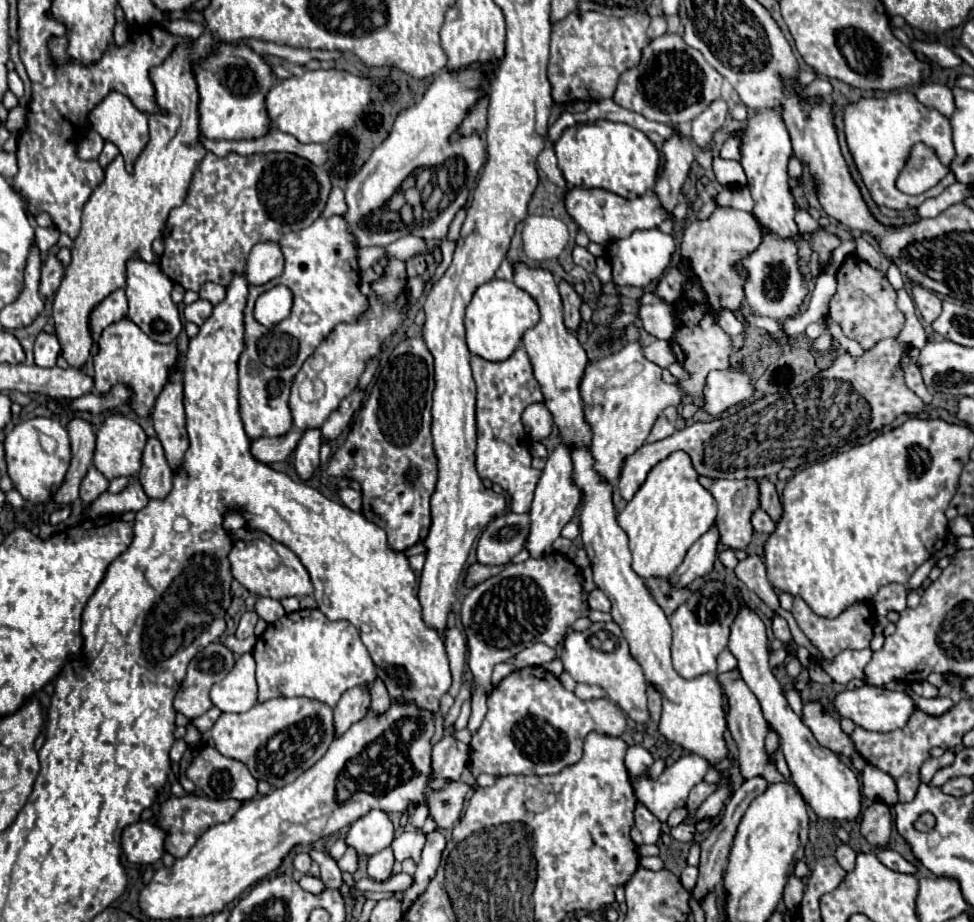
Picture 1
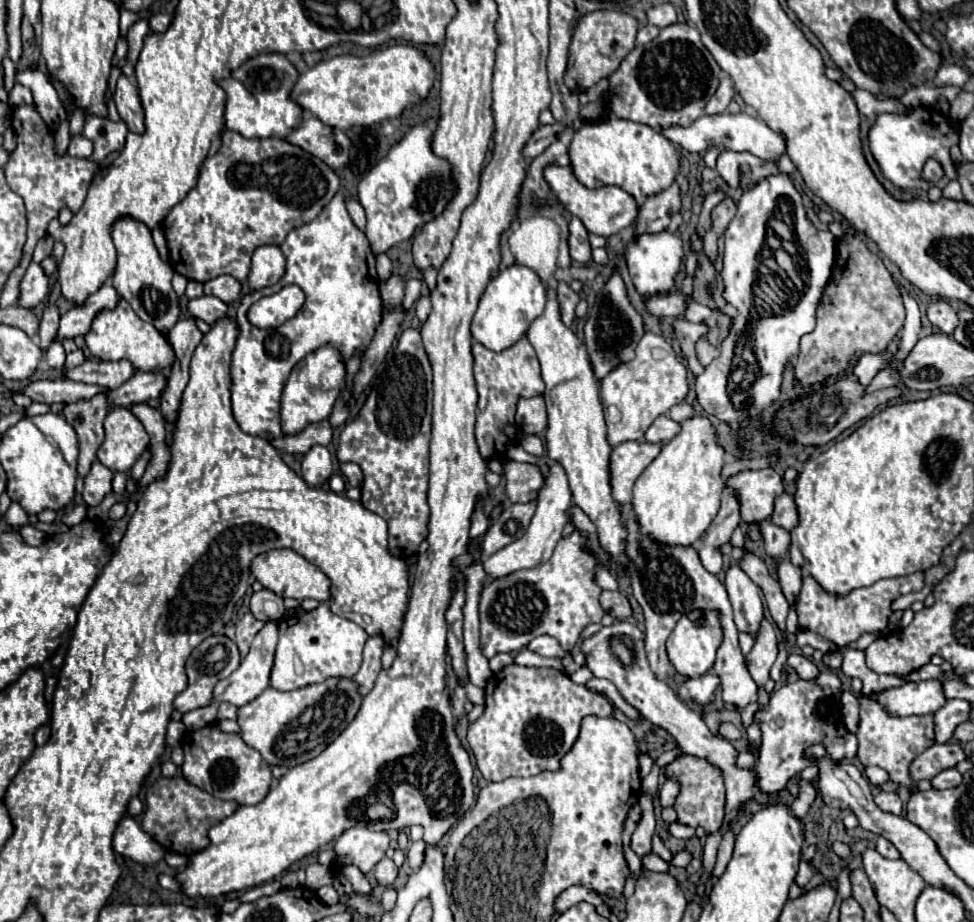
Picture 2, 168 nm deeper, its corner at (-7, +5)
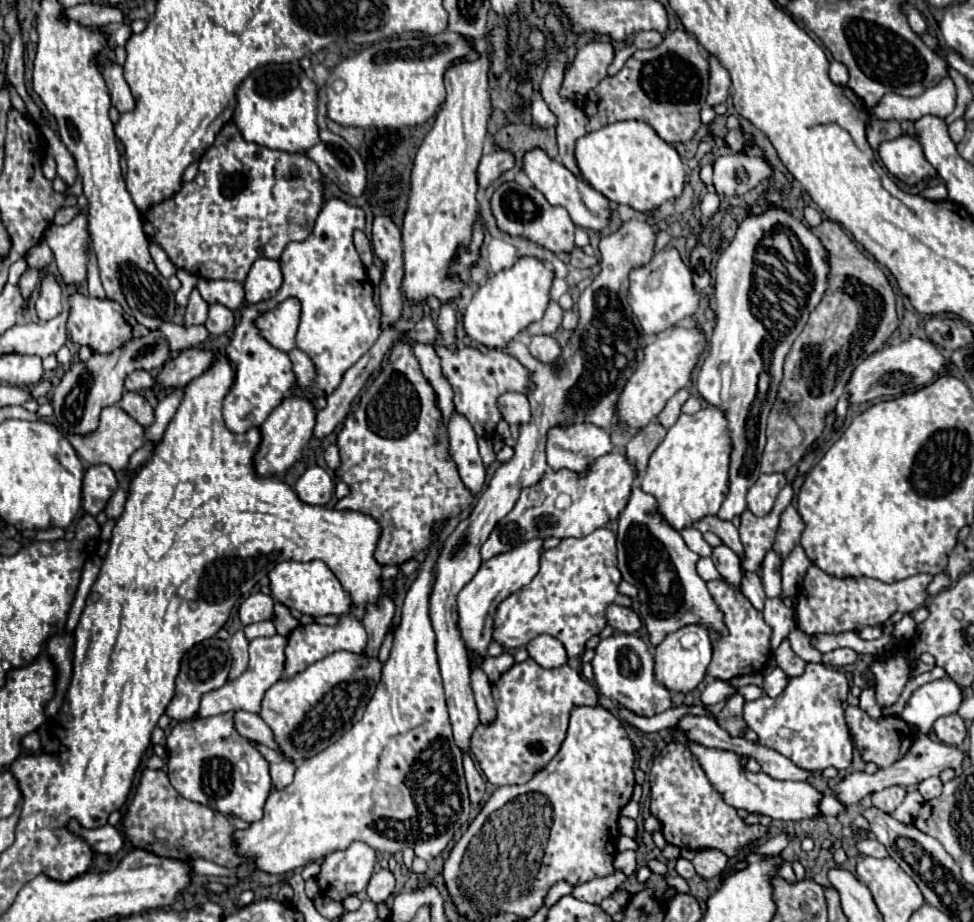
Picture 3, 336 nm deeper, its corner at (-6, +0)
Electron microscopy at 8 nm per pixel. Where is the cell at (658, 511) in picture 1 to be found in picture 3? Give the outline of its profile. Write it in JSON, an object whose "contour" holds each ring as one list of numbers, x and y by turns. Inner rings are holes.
{"contour":[[706,406,692,416,680,414,676,424,668,428,666,438,660,442,660,446,652,452,648,460,648,468,642,476,640,488,646,494,656,496,658,510,666,518,666,522,676,530,682,530,686,526,692,526,692,522,700,520,702,516,718,514,720,504,724,502,728,490,728,464,730,464,730,430,726,416,716,406]]}

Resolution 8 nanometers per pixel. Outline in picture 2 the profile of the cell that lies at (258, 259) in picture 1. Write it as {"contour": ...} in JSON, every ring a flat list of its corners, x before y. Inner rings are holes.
{"contour":[[261,245,253,253,251,273,249,273,249,287,263,289,277,283,285,273,285,257,277,245]]}

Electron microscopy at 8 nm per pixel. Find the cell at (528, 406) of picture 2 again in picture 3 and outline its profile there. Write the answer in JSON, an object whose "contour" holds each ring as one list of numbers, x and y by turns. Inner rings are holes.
{"contour":[[506,392,498,398,498,408,508,424,524,424,530,420,528,398,520,392]]}

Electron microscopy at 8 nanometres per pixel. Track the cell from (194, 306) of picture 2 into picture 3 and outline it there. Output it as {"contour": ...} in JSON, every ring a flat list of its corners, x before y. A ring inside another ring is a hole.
{"contour":[[214,304,210,306,210,312,208,312,208,320,206,320,206,328,210,334,228,334,232,332,236,326,236,316,230,308,222,306,222,304]]}

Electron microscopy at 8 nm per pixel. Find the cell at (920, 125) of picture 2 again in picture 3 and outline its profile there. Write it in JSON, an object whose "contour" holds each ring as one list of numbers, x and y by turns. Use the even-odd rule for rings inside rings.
{"contour":[[900,136,892,142,884,142,878,150,878,156,892,176,910,186,926,178,936,178,936,170,926,162,916,138]]}

